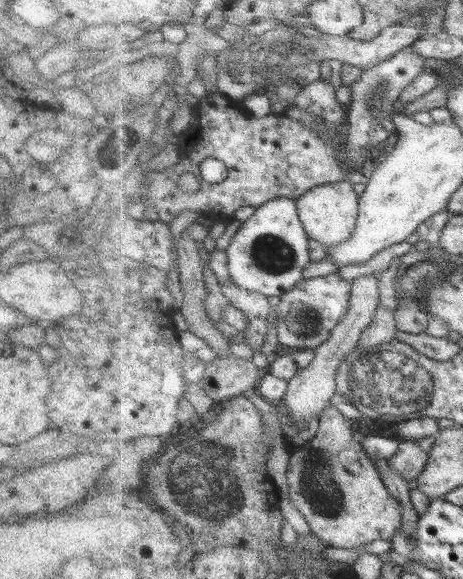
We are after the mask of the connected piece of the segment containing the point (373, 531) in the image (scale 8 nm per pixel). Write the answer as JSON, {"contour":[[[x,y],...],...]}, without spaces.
{"contour":[[[333,403],[320,415],[319,430],[310,440],[309,449],[301,449],[295,453],[289,469],[289,483],[293,485],[293,505],[307,518],[311,531],[332,547],[357,548],[369,545],[377,539],[392,543],[403,529],[403,503],[387,487],[377,463],[357,437],[353,422]]]}

